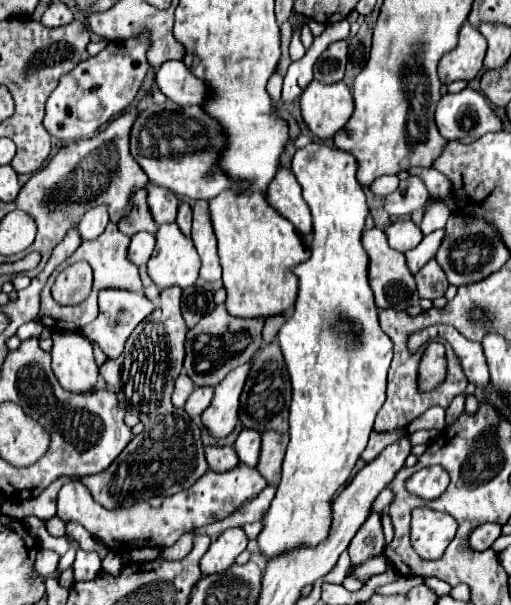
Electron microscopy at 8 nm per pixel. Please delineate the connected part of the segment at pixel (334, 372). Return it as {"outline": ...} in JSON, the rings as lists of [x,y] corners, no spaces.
{"outline":[[[324,142],[308,144],[296,150],[292,172],[298,178],[304,200],[314,218],[314,242],[308,262],[298,264],[292,272],[300,280],[294,312],[278,332],[278,342],[292,382],[290,404],[290,442],[282,464],[282,480],[270,508],[262,516],[262,532],[258,534],[260,556],[272,560],[296,548],[314,548],[330,532],[332,498],[346,484],[350,472],[366,448],[374,418],[386,400],[386,374],[392,362],[392,340],[378,324],[374,294],[368,286],[368,256],[360,244],[364,218],[368,216],[366,196],[356,180],[356,158],[340,148]]]}

